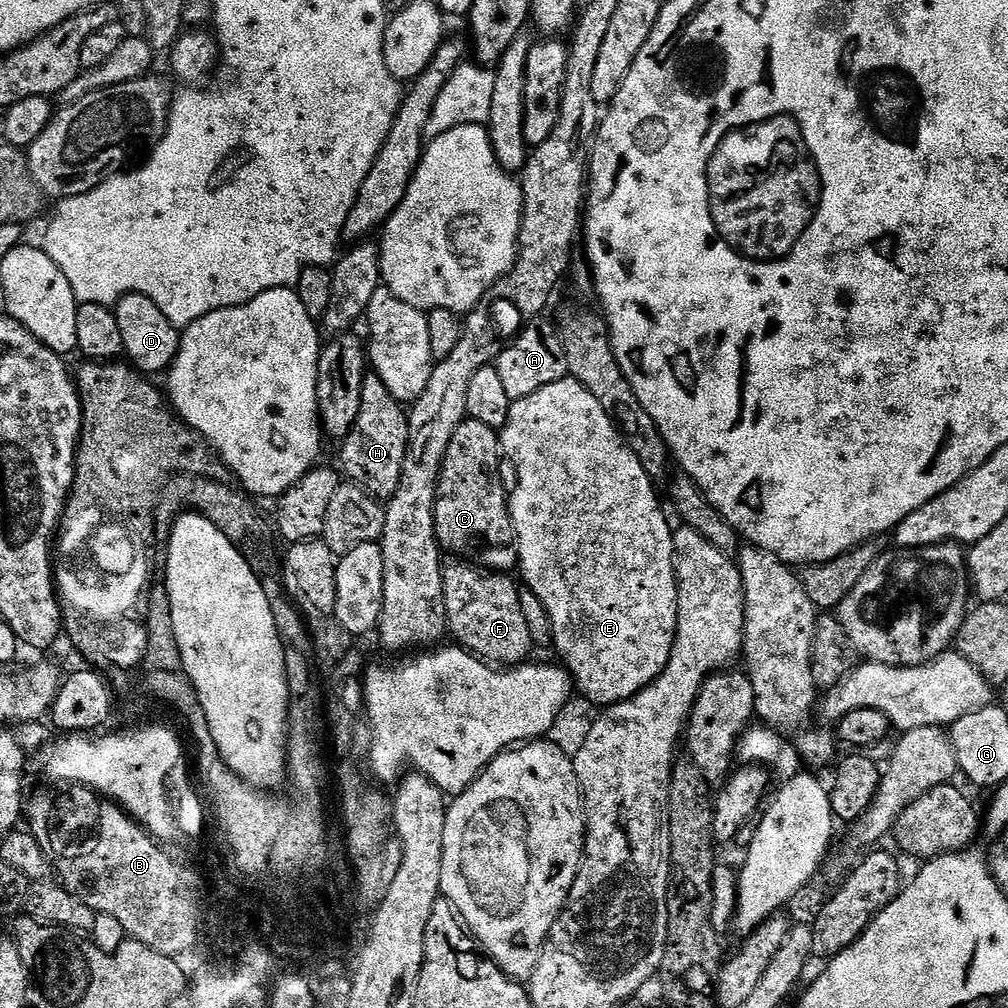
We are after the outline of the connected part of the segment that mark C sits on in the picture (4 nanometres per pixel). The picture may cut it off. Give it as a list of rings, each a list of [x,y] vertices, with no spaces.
[[[468,418],[463,424],[454,430],[454,438],[450,438],[450,446],[446,450],[446,458],[442,462],[440,471],[440,483],[436,486],[436,539],[445,553],[453,552],[453,557],[463,558],[479,567],[487,568],[494,572],[511,573],[517,567],[518,557],[516,555],[516,531],[512,528],[512,516],[508,513],[509,493],[504,492],[504,480],[500,477],[500,460],[502,461],[502,445],[497,429],[486,426],[482,422]]]

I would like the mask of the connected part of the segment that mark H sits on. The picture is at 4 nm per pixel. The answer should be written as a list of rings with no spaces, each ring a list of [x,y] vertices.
[[[375,374],[364,377],[358,418],[339,448],[339,467],[351,483],[359,484],[369,496],[375,496],[381,502],[396,493],[402,478],[402,462],[408,449],[408,412],[405,405],[386,390],[386,382]]]

